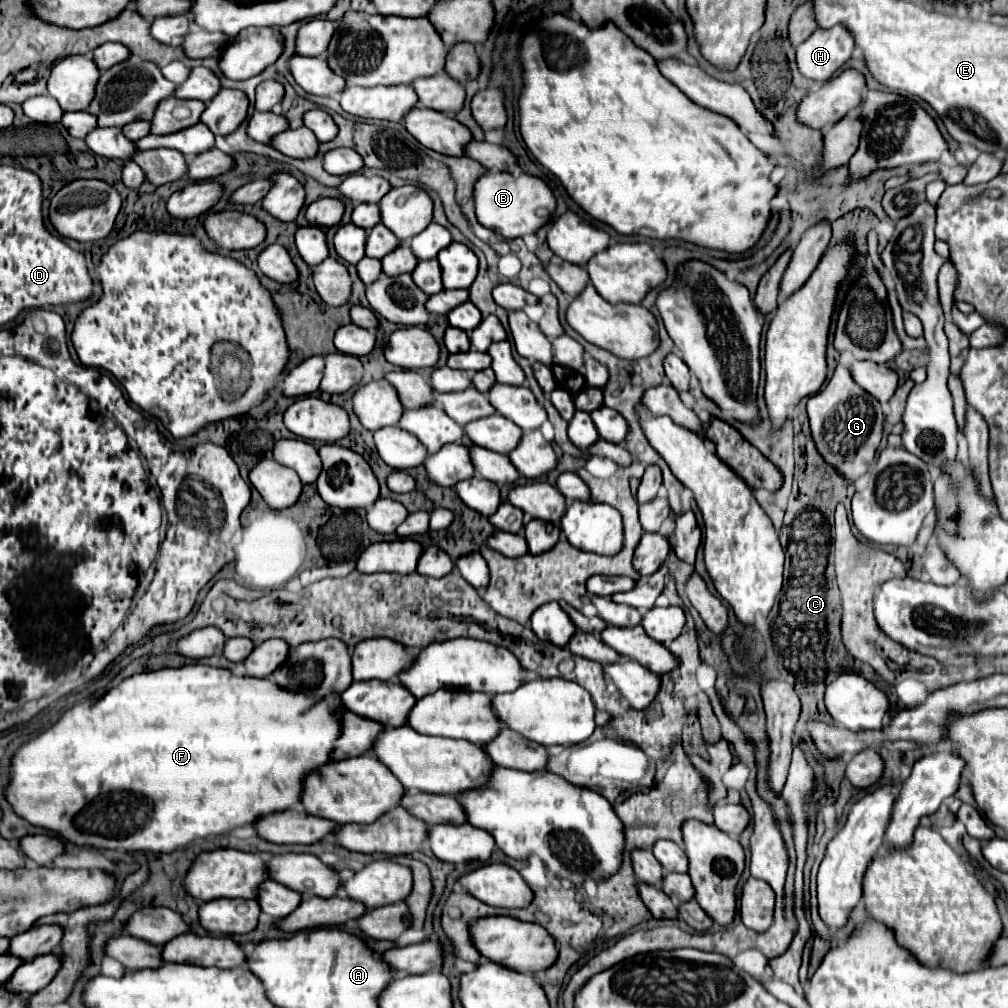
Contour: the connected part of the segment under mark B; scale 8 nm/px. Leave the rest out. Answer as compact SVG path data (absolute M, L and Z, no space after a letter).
M486 171L476 183L474 183L474 205L476 205L476 217L478 221L506 237L506 239L516 239L522 237L526 233L536 233L546 219L536 215L538 207L546 207L546 209L554 209L554 195L550 191L550 187L532 175L520 173L520 175L512 175L506 171Z

